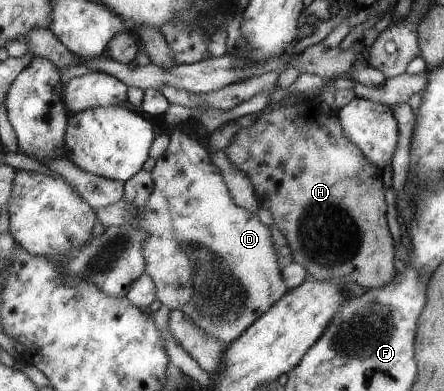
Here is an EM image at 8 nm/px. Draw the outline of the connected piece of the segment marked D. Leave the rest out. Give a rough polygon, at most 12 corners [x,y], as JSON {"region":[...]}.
{"region":[[184,125],[138,224],[157,300],[230,345],[290,290]]}

